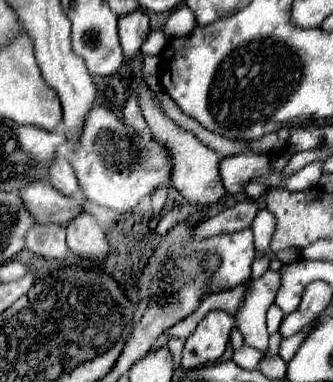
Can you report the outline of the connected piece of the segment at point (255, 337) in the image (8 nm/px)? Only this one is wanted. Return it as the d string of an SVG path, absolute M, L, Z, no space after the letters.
M280 271L264 273L260 279L252 279L248 295L236 315L236 327L244 335L244 343L262 351L268 351L268 331L266 331L266 311L274 303L280 287Z

